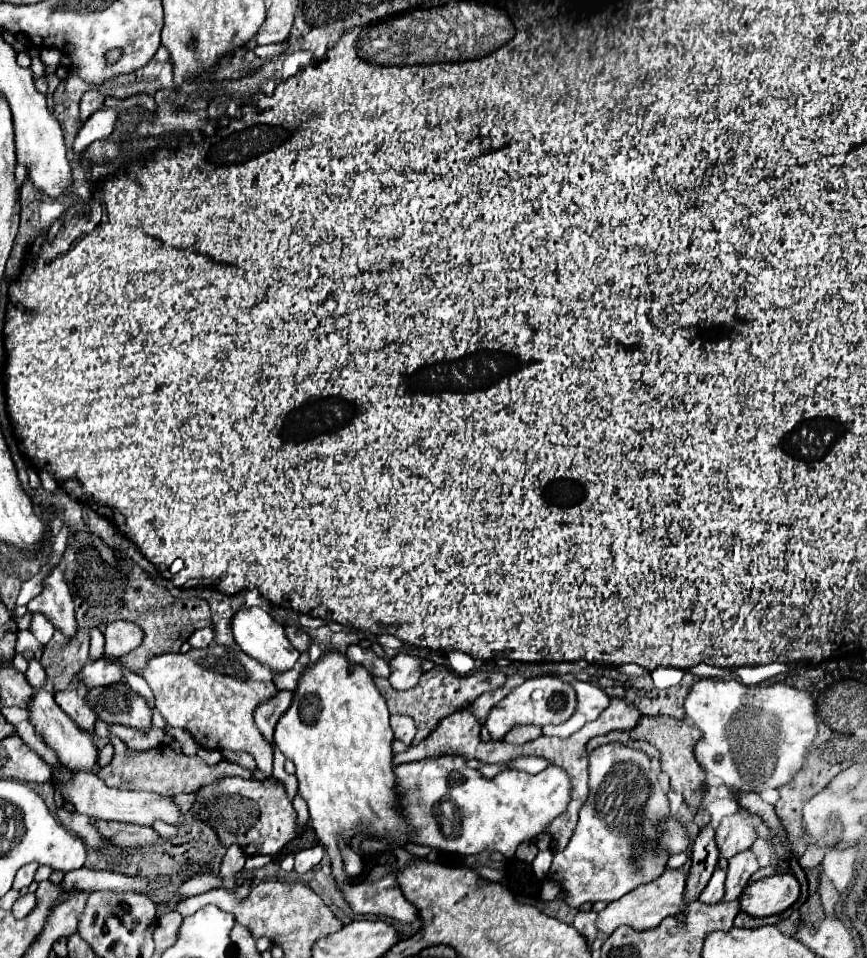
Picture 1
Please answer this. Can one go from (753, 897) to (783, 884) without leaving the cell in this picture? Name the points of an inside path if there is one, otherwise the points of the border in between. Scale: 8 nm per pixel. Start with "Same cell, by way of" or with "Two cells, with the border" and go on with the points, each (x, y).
Same cell, by way of (769, 896)

